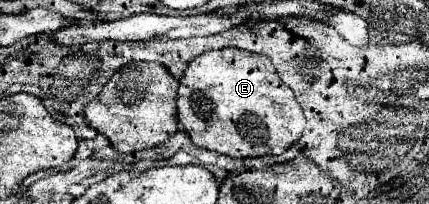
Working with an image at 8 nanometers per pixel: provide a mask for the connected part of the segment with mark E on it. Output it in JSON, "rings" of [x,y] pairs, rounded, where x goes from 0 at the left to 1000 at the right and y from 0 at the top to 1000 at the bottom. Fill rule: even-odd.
{"rings":[[[559,235],[494,245],[457,275],[438,314],[415,431],[415,588],[457,716],[476,716],[545,775],[657,755],[704,667],[713,608],[685,451],[653,392],[634,294],[625,275],[587,265]]]}

